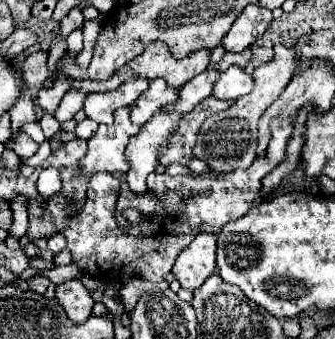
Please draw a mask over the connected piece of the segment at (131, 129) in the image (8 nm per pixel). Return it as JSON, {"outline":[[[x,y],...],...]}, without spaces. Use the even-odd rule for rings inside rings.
{"outline":[[[123,107],[115,113],[115,119],[111,125],[99,125],[97,133],[89,139],[87,143],[87,153],[79,161],[79,167],[83,175],[95,173],[95,171],[127,171],[127,161],[125,161],[125,147],[127,141],[141,129],[137,125],[131,125],[129,107]]]}

